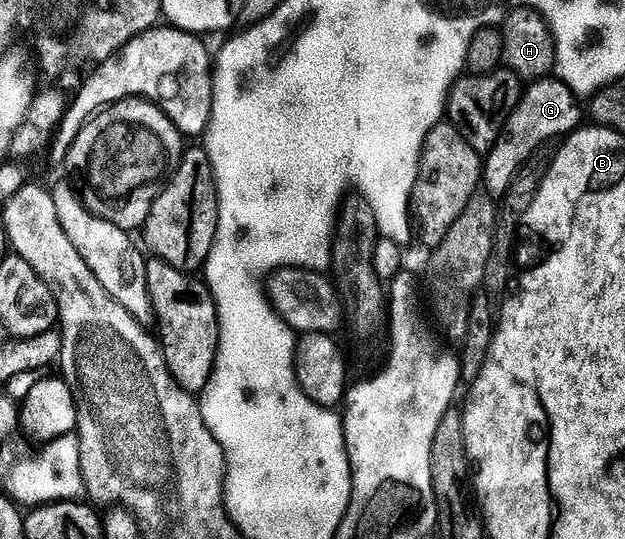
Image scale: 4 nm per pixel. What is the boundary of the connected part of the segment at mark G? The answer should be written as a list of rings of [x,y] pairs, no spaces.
[[[559,78],[531,81],[523,89],[518,106],[510,114],[507,124],[492,149],[483,157],[484,175],[482,184],[493,197],[500,195],[516,180],[524,163],[543,146],[547,140],[559,141],[581,127],[582,104],[575,92]]]

